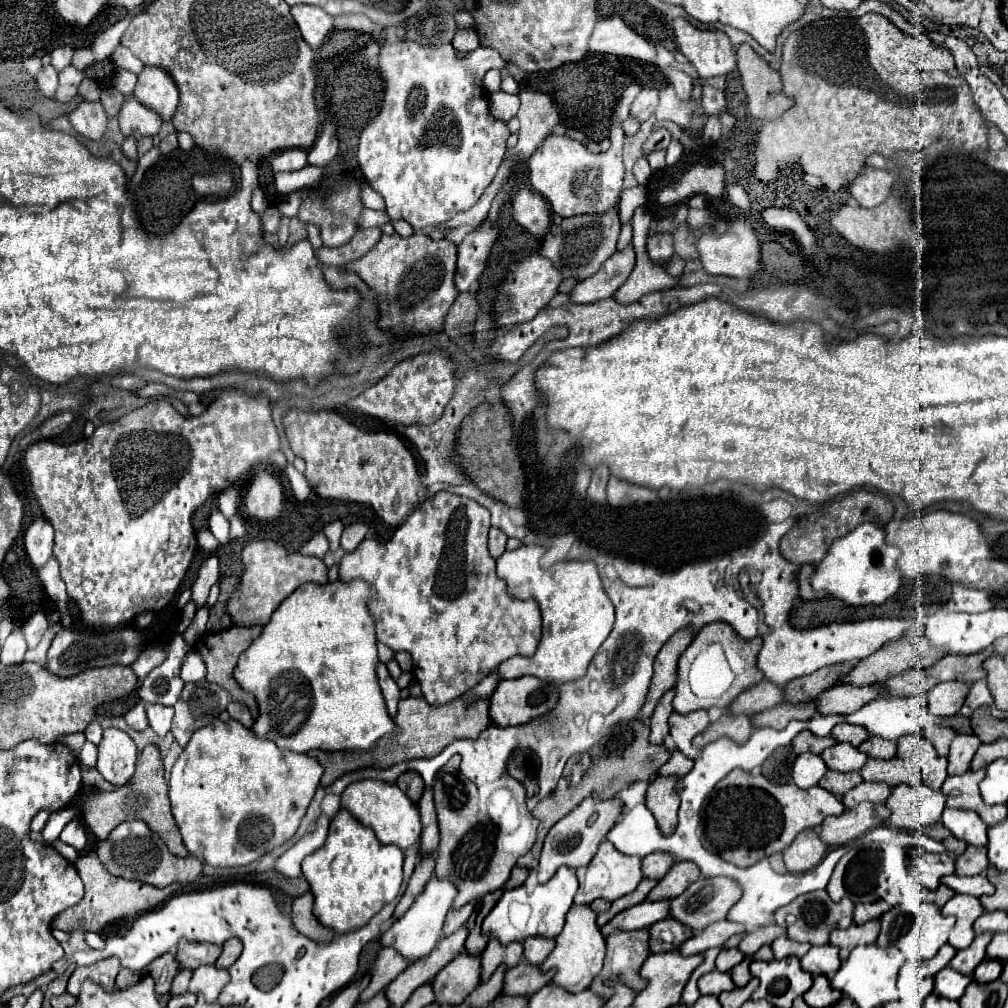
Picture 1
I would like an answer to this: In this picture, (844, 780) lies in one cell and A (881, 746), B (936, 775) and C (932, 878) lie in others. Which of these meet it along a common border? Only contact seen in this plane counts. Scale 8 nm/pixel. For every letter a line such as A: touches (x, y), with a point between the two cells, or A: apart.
A: apart
B: apart
C: apart

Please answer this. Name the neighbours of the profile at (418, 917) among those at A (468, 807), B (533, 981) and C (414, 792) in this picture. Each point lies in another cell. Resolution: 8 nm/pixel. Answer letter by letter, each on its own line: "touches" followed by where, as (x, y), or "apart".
A: touches (452, 884)
B: apart
C: apart

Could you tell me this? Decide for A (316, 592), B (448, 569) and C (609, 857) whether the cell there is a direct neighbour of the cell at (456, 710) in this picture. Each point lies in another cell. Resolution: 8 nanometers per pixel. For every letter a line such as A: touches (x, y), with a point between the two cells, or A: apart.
A: touches (378, 739)
B: touches (438, 705)
C: apart

